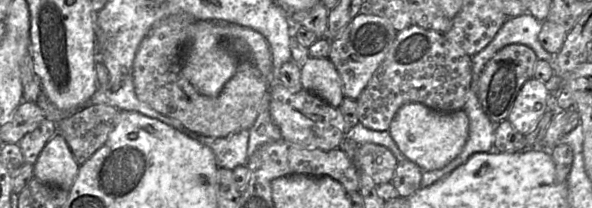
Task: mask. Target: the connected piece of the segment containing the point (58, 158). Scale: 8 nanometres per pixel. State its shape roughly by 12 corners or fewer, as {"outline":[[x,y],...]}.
{"outline":[[57,134],[34,164],[34,178],[69,192],[79,170]]}

